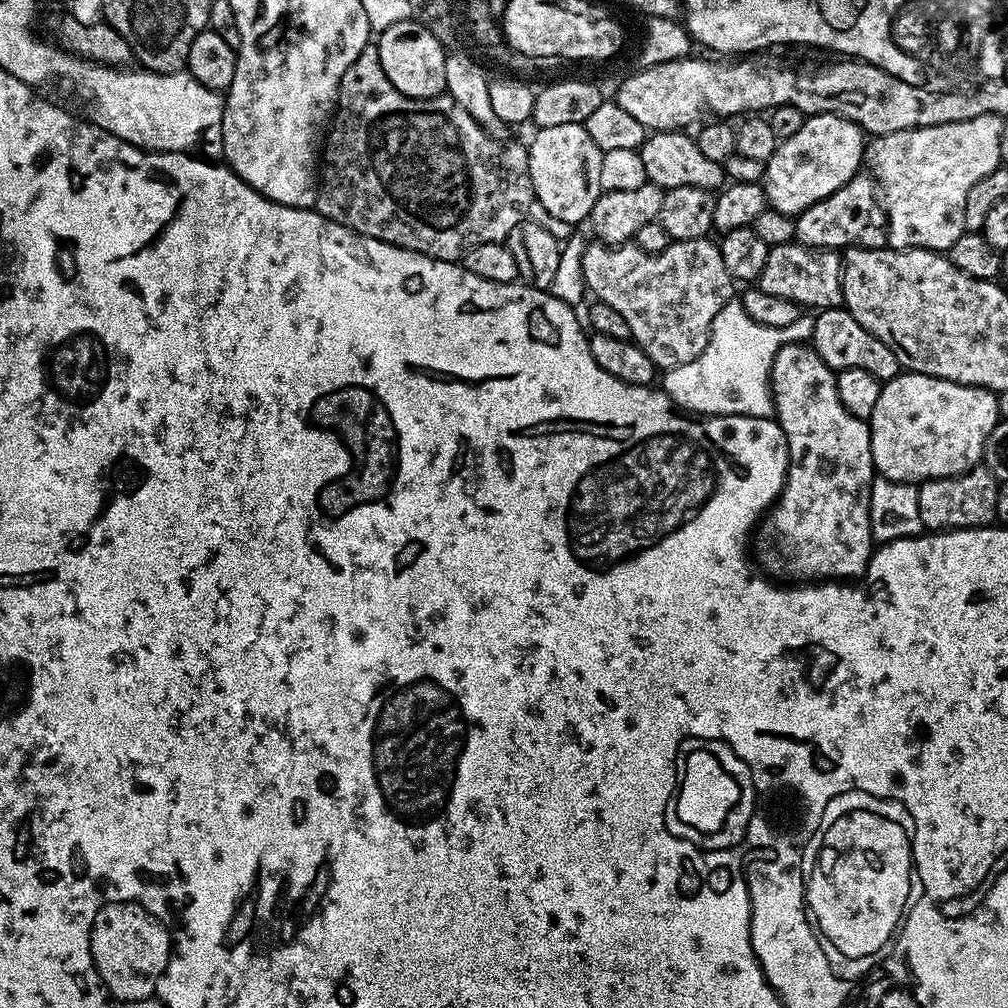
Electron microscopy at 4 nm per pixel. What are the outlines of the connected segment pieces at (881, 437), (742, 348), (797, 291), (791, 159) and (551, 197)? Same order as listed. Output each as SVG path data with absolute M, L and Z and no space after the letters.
M901 371L878 394L870 421L873 469L883 479L919 485L925 480L961 476L983 461L986 438L1000 420L997 393Z
M733 298L718 310L706 350L702 350L694 362L669 368L663 373L663 391L667 392L675 407L692 414L771 417L774 412L770 387L772 357L784 344L811 341L813 330L814 319L808 314L801 314L798 322L791 326L762 326L746 314L739 299Z
M793 242L768 249L766 266L762 266L758 287L766 294L774 294L774 298L798 304L804 310L838 308L844 303L841 275L842 256L839 251L803 248Z
M830 114L807 117L798 134L777 143L776 153L764 165L762 187L767 203L795 218L814 202L822 202L822 198L846 186L861 171L865 156L866 136L856 124Z
M571 124L570 126L550 126L539 129L535 133L532 144L527 145L528 173L532 179L532 190L537 205L541 204L550 215L564 224L576 224L587 221L594 202L602 191L600 175L602 174L602 158L604 153L592 141L583 124Z

